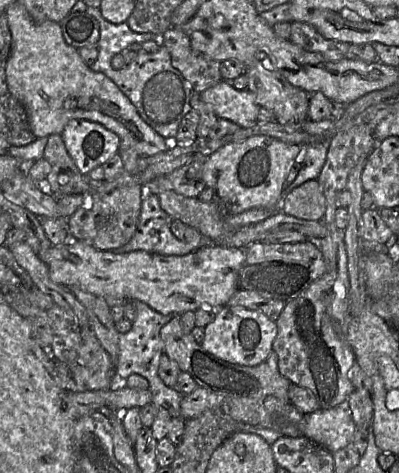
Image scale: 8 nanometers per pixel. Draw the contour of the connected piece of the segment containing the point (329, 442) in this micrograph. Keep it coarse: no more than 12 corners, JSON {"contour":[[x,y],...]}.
{"contour":[[346,401],[305,415],[303,435],[334,453],[352,443]]}

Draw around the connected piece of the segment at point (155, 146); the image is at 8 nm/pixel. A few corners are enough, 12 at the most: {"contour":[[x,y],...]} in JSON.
{"contour":[[17,1],[10,93],[36,139],[71,120],[140,157],[169,149],[121,90]]}

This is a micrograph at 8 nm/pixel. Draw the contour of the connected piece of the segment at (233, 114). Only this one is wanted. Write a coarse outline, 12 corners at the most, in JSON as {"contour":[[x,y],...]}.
{"contour":[[222,79],[200,93],[219,119],[240,128],[257,123],[261,107],[247,89]]}

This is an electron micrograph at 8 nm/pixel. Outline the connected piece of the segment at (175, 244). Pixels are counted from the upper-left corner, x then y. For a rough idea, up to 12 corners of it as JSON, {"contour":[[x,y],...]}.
{"contour":[[143,195],[137,229],[114,254],[184,256],[212,243],[179,241],[158,197]]}

